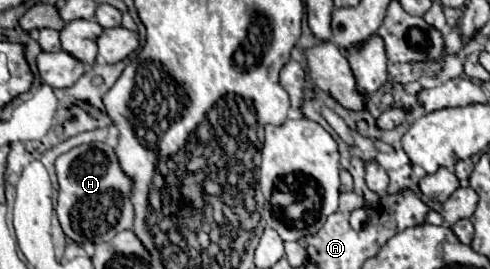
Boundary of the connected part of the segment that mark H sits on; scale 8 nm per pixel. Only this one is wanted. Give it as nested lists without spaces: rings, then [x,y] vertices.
[[[87,143],[73,147],[55,161],[55,171],[59,179],[59,201],[55,211],[69,239],[77,243],[103,243],[111,241],[119,231],[133,229],[133,181],[121,169],[111,145]]]

